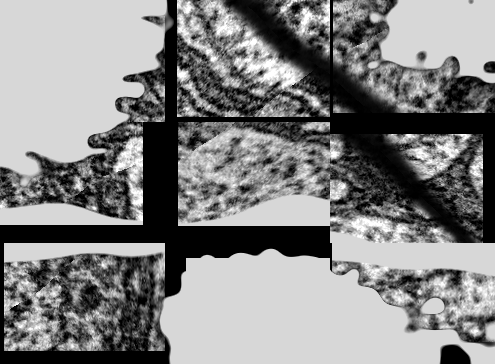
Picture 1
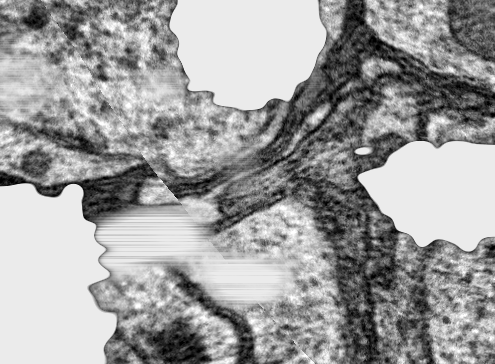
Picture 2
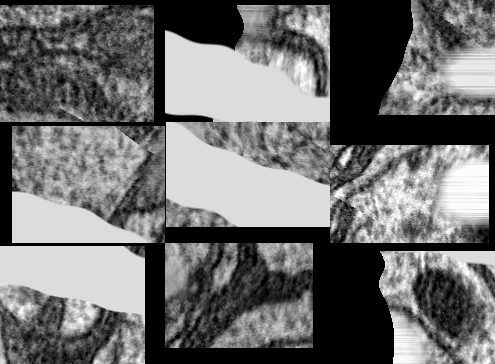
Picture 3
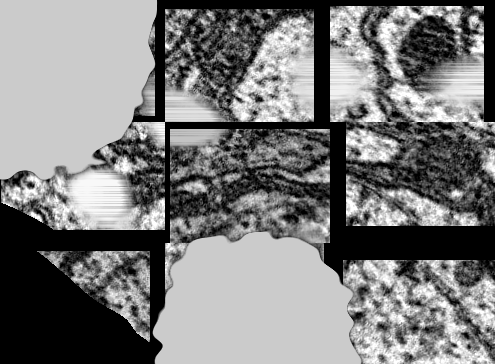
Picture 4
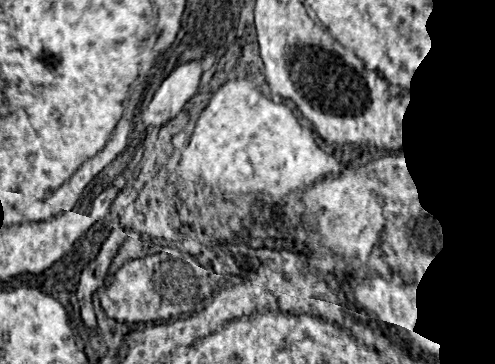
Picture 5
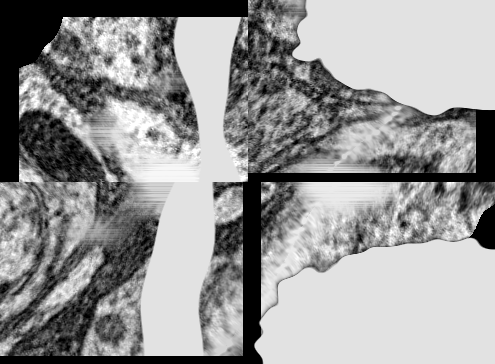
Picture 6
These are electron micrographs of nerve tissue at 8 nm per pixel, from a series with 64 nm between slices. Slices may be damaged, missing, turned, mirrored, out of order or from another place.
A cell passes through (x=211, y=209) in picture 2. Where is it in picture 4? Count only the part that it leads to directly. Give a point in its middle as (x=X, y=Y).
(x=362, y=145)

